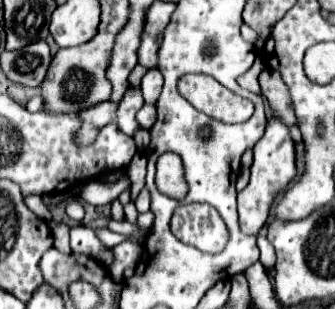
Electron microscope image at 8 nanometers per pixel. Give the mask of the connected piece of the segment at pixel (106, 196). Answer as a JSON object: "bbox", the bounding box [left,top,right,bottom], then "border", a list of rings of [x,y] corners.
{"bbox":[76,172,130,206],"border":[[[124,172],[116,182],[88,182],[76,196],[92,206],[104,206],[114,202],[128,188],[130,188],[130,176],[128,172]]]}

